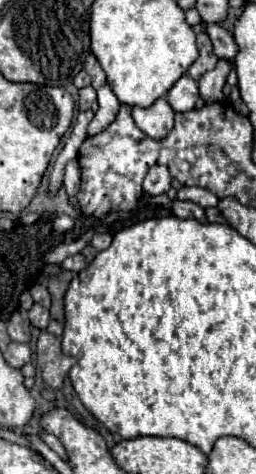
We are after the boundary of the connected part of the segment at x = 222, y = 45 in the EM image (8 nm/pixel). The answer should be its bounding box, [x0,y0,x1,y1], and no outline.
[202,22,238,60]

